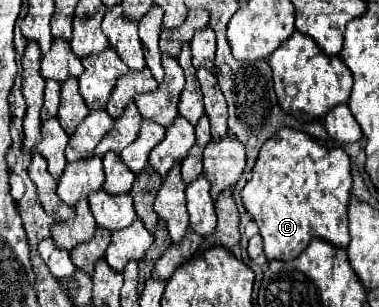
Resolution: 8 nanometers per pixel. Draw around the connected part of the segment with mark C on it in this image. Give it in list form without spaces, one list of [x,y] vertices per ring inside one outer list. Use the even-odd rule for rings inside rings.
[[[290,127],[280,129],[272,139],[268,139],[262,145],[258,161],[252,169],[252,179],[242,189],[244,207],[260,227],[266,257],[270,261],[272,259],[278,259],[278,261],[296,259],[314,237],[320,237],[338,247],[348,247],[350,235],[348,235],[346,209],[348,209],[348,201],[350,201],[350,187],[352,187],[350,157],[346,155],[346,151],[342,147],[326,149],[326,147],[318,145],[306,133],[294,131]]]

